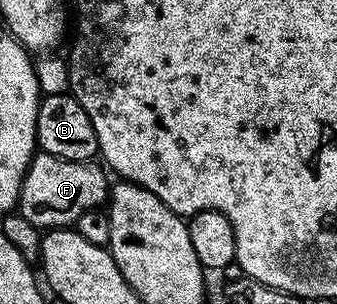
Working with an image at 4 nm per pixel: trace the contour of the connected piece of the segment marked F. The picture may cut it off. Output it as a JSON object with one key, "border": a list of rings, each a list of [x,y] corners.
{"border":[[[39,151],[31,160],[22,189],[18,195],[17,211],[34,228],[49,230],[77,225],[80,214],[93,208],[102,208],[108,200],[107,173],[94,162],[61,160]]]}

